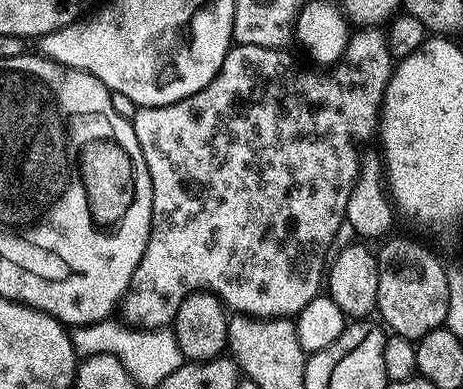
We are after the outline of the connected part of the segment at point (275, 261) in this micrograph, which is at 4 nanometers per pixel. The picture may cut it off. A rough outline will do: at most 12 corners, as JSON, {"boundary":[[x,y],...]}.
{"boundary":[[234,44],[139,108],[127,323],[319,297],[396,65]]}

